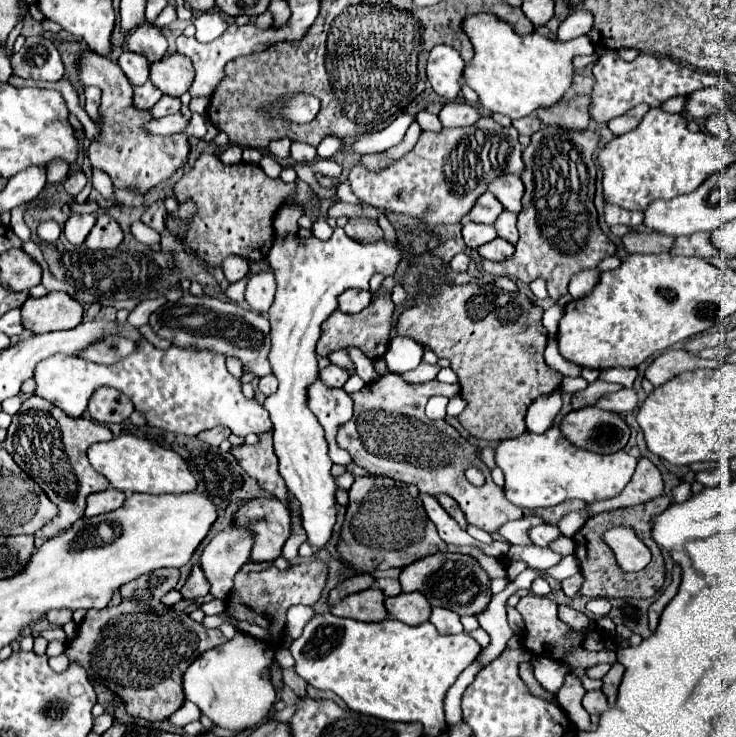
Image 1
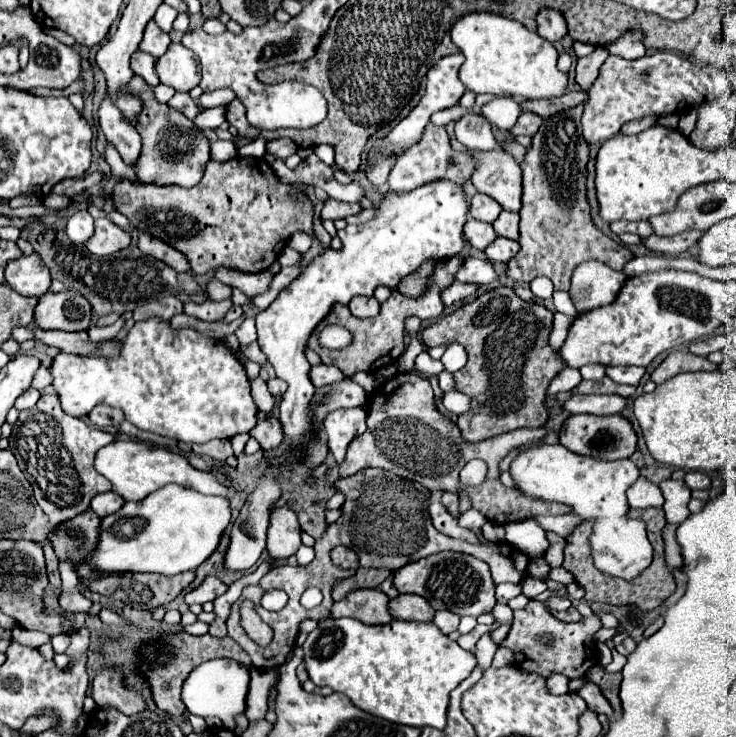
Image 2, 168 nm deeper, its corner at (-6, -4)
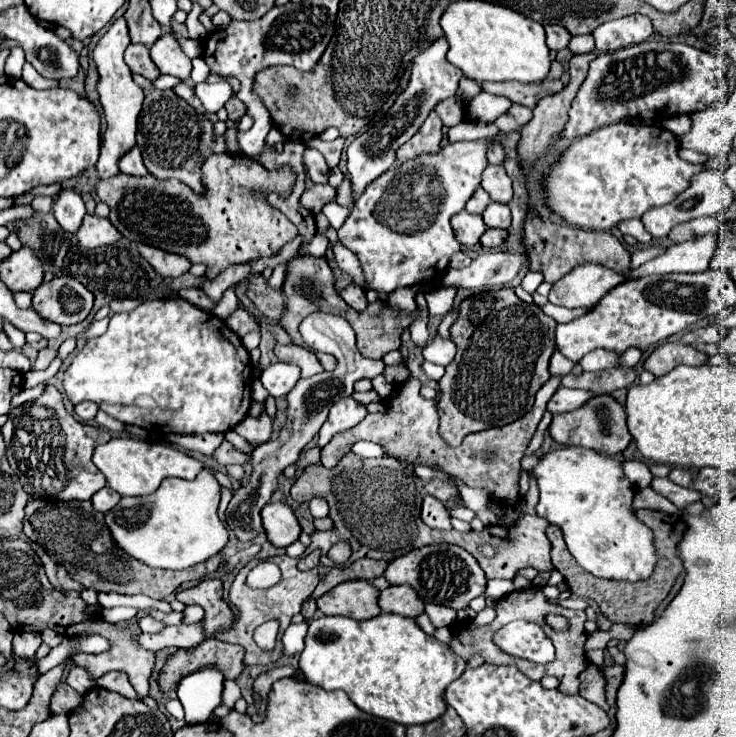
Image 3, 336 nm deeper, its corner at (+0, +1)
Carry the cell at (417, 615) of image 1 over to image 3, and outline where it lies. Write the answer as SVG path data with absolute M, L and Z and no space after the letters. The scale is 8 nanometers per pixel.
M391 585L381 591L379 607L385 613L397 613L403 617L417 617L423 613L423 601L409 585Z

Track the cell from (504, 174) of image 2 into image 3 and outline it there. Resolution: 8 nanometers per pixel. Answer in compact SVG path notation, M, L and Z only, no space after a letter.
M489 165L483 171L481 187L491 195L491 201L497 201L497 203L509 203L513 197L511 179L505 173L503 165Z

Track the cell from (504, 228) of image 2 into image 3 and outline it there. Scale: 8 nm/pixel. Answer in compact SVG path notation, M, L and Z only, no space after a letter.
M489 203L485 213L483 213L483 221L485 221L487 227L509 229L509 225L511 225L511 211L503 203Z

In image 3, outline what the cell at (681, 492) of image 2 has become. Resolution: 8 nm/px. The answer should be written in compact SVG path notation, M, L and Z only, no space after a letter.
M623 461L623 471L635 487L649 487L649 483L653 479L649 467L641 461Z

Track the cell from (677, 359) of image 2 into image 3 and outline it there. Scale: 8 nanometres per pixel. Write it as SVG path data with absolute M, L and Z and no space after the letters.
M661 343L657 349L647 357L645 369L651 371L655 377L669 373L677 365L705 365L709 355L693 349L691 345L681 343Z

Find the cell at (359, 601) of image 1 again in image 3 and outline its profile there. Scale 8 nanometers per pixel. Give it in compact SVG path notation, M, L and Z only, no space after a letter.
M345 581L345 583L339 583L337 587L333 587L323 597L319 597L317 609L323 611L325 615L343 615L343 617L351 617L355 621L361 621L361 619L371 619L381 613L377 599L379 599L379 591L369 581Z

